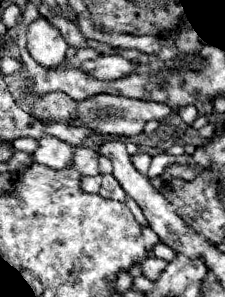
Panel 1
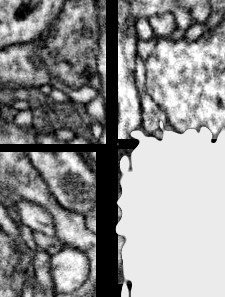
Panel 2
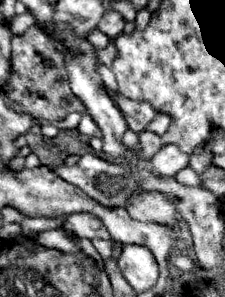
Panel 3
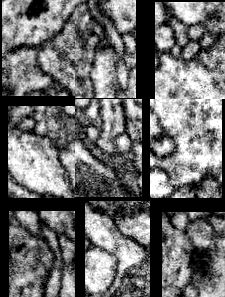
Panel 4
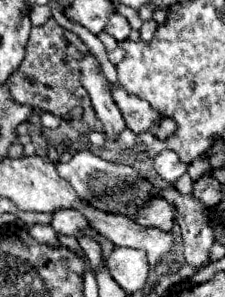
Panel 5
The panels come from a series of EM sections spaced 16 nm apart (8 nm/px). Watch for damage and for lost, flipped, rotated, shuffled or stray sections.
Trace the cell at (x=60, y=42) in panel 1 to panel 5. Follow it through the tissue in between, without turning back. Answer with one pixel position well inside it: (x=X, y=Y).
(x=130, y=267)

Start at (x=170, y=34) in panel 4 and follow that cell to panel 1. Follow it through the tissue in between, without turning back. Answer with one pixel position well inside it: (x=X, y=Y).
(x=152, y=268)

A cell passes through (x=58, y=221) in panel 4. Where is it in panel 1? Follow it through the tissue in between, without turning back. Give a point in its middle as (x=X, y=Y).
(x=105, y=67)

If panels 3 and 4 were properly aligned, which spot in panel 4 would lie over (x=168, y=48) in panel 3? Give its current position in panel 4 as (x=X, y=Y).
(x=205, y=84)

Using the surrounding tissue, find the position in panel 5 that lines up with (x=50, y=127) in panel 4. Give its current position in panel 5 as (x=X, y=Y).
(x=37, y=145)

